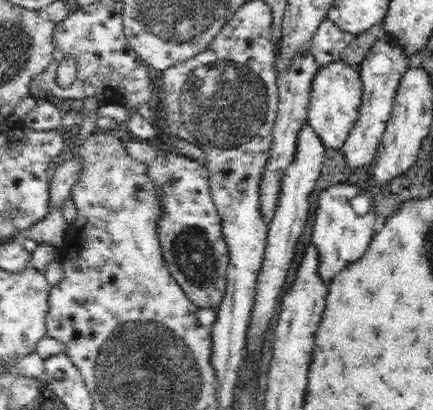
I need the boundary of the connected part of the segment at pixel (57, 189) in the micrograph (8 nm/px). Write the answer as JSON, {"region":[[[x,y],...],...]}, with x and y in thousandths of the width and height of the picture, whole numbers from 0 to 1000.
{"region":[[[155,380],[122,420],[115,441],[115,502],[139,507],[145,493],[164,483],[166,456],[180,444],[187,400],[173,385]]]}

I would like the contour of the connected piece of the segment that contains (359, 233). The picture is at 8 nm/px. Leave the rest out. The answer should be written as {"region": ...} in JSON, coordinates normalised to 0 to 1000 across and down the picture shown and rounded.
{"region":[[[776,446],[739,468],[718,588],[734,607],[734,666],[748,688],[799,654],[808,639],[841,624],[864,576],[871,520],[859,473],[850,463],[836,463],[831,451]]]}

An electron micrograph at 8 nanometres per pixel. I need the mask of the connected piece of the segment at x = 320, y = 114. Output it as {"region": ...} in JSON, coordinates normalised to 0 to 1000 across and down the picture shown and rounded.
{"region":[[[785,144],[737,166],[734,180],[725,185],[725,200],[721,200],[709,298],[744,341],[748,359],[792,361],[808,327],[806,322],[827,293],[836,227],[838,202],[831,193],[829,171],[818,159]]]}

